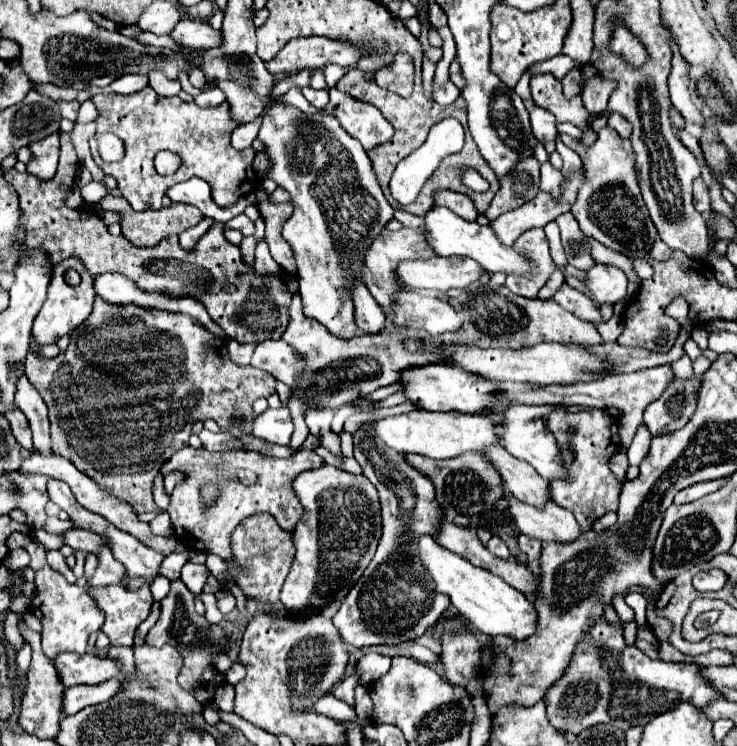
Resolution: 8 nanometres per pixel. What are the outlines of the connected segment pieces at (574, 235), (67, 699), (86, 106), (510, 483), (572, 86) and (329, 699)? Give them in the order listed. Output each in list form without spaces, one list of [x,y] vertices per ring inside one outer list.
[[[570,212],[562,214],[556,218],[558,226],[560,226],[560,232],[562,232],[562,244],[564,244],[564,252],[566,252],[566,258],[568,258],[568,264],[570,266],[576,266],[580,270],[590,270],[590,266],[594,262],[592,254],[590,254],[590,244],[588,244],[588,238],[582,234],[582,230],[578,228],[578,222],[572,218]]]
[[[110,678],[96,686],[72,686],[72,688],[64,690],[64,694],[62,694],[62,712],[76,714],[84,706],[106,702],[120,690],[120,686],[122,686],[122,682],[116,678]]]
[[[86,100],[80,104],[80,114],[78,114],[78,122],[90,122],[98,118],[98,110],[94,106],[92,100]]]
[[[500,444],[486,450],[486,458],[498,468],[500,476],[504,478],[506,490],[520,502],[532,504],[536,508],[544,508],[546,502],[552,500],[550,496],[550,482],[540,478],[532,466],[526,462],[516,460],[512,454],[508,454],[506,448]]]
[[[572,70],[572,72],[562,80],[562,88],[564,88],[564,96],[568,96],[568,98],[580,96],[580,94],[582,94],[582,88],[584,88],[584,80],[582,80],[582,76],[580,76],[580,70]]]
[[[332,694],[324,696],[324,698],[314,706],[314,710],[316,710],[316,712],[322,712],[322,714],[334,718],[334,720],[350,720],[350,722],[356,722],[356,724],[360,724],[360,728],[366,728],[366,726],[370,724],[370,720],[360,720],[360,718],[356,716],[354,708],[350,708],[350,706],[344,704],[342,700],[334,698]]]

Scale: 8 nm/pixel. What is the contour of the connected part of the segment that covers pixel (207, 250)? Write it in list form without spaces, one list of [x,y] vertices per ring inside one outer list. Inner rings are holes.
[[[60,132],[60,162],[58,172],[52,180],[38,180],[36,176],[30,176],[28,172],[16,172],[14,168],[4,174],[4,178],[14,186],[18,194],[22,210],[20,224],[25,230],[26,247],[48,250],[54,264],[74,254],[94,276],[104,272],[118,272],[128,276],[142,290],[160,290],[174,296],[188,294],[192,298],[198,298],[206,306],[212,320],[236,342],[264,342],[282,336],[288,326],[288,304],[292,300],[286,284],[276,276],[256,276],[254,268],[242,262],[240,248],[224,238],[222,224],[214,222],[192,252],[180,248],[178,236],[164,238],[154,248],[138,248],[124,236],[116,238],[108,234],[102,218],[94,216],[90,210],[72,210],[66,206],[66,182],[76,182],[76,162],[78,156],[72,146],[70,134]],[[248,296],[254,296],[254,330],[252,326],[242,324],[242,318],[248,314]]]

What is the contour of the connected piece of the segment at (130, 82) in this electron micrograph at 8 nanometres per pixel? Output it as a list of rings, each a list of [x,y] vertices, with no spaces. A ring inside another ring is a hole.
[[[126,74],[124,78],[118,78],[104,88],[89,86],[87,90],[92,92],[92,94],[109,92],[118,92],[118,94],[134,94],[134,92],[142,90],[144,86],[148,86],[148,78],[144,78],[144,76],[132,76],[132,74]]]

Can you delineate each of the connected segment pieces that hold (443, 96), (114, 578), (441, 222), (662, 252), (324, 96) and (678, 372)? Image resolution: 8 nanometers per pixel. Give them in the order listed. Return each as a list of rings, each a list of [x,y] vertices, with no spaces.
[[[432,82],[432,98],[434,98],[438,104],[454,102],[458,96],[460,96],[460,90],[458,90],[452,82],[446,82],[444,86],[438,86],[436,82]]]
[[[102,548],[102,552],[97,554],[100,564],[92,576],[92,580],[88,580],[90,586],[110,586],[110,584],[124,584],[128,590],[138,590],[146,578],[128,578],[126,568],[112,556],[112,552],[108,548]]]
[[[434,206],[432,210],[428,210],[428,214],[424,216],[424,226],[428,230],[430,246],[440,256],[468,256],[468,258],[480,262],[488,272],[518,274],[518,276],[526,276],[526,278],[534,276],[532,262],[524,254],[516,252],[514,248],[502,246],[502,242],[496,238],[494,230],[490,226],[480,226],[478,222],[468,222],[468,220],[456,216],[452,210],[440,208],[440,206]]]
[[[656,240],[650,250],[650,258],[654,258],[654,260],[668,260],[670,254],[672,254],[672,250],[662,240]]]
[[[302,88],[300,92],[316,110],[322,110],[328,104],[328,92],[316,92],[314,88]]]
[[[686,354],[678,361],[672,363],[672,368],[677,378],[693,379],[692,361]]]

